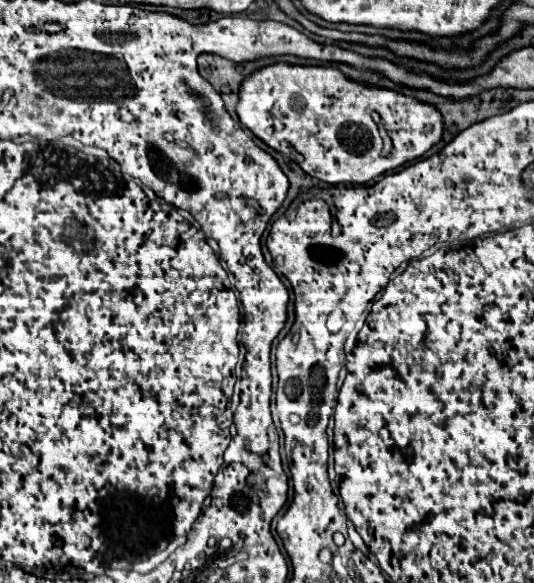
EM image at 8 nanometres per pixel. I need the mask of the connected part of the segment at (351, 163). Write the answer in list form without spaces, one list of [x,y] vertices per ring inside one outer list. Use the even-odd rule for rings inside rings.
[[[286,62],[262,66],[244,76],[238,92],[236,114],[254,136],[258,136],[262,142],[266,142],[280,154],[288,156],[290,160],[298,162],[306,174],[328,184],[366,184],[388,170],[420,158],[436,142],[440,142],[444,134],[444,118],[436,106],[428,102],[418,102],[416,98],[406,96],[398,90],[346,78],[334,66],[302,66]],[[368,110],[380,114],[382,124],[392,138],[394,148],[390,156],[382,156],[382,138]]]

